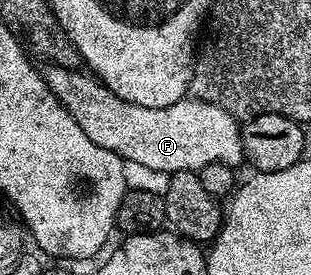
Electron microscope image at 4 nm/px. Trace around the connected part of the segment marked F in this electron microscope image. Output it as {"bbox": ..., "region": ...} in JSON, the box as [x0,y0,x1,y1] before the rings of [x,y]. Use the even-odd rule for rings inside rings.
{"bbox":[44,63,245,174],"region":[[[50,63],[44,67],[47,86],[59,98],[71,118],[79,122],[79,130],[83,130],[83,134],[87,134],[95,146],[111,150],[124,161],[144,162],[154,170],[170,174],[197,172],[211,162],[234,166],[242,163],[245,154],[245,143],[241,140],[242,125],[217,104],[186,98],[162,108],[135,106],[135,102],[119,98],[119,94],[80,67],[68,68]]]}

